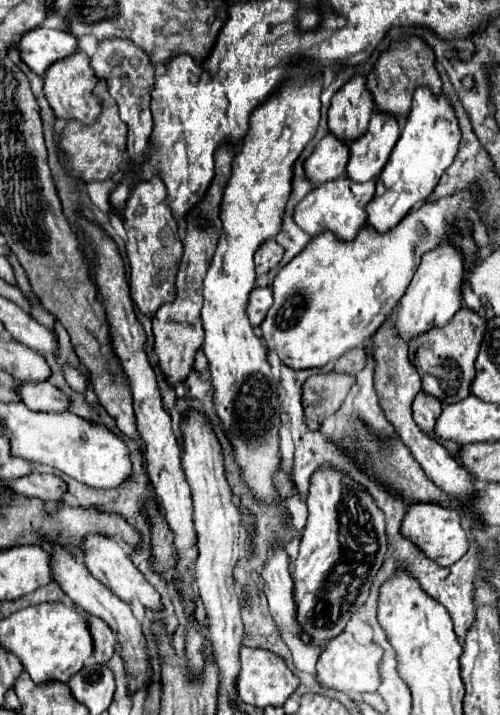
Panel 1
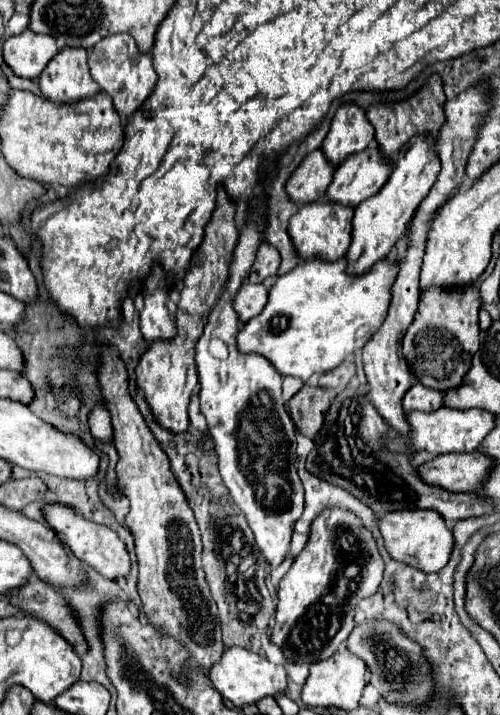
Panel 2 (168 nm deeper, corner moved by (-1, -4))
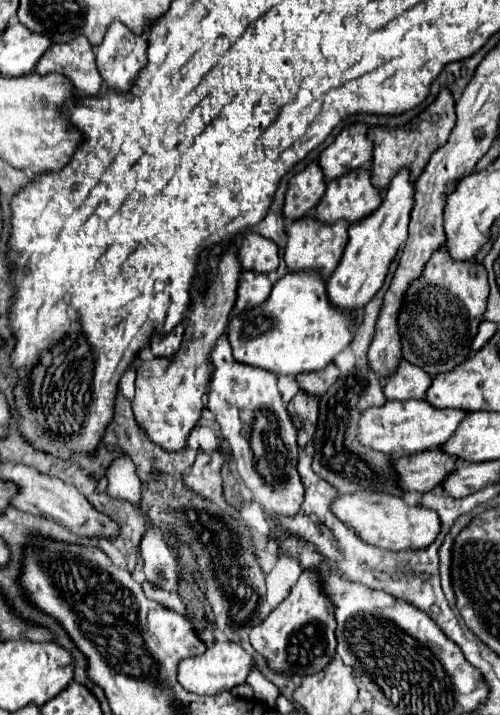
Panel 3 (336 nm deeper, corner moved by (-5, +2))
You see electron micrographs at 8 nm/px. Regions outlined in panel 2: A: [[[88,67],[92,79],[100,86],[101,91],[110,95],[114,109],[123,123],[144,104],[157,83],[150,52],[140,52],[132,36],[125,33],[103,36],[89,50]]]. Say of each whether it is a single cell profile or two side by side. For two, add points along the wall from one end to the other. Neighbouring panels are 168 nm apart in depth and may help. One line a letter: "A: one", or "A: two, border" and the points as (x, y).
A: one

